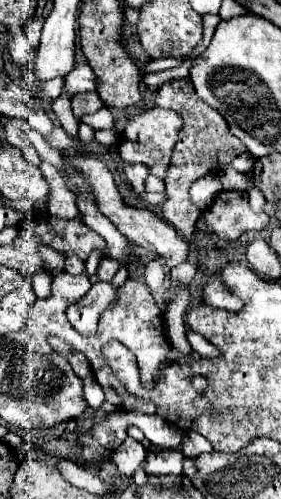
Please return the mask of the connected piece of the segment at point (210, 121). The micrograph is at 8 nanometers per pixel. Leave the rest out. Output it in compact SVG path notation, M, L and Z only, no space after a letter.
M172 82L162 84L157 97L155 97L155 105L177 111L181 121L183 121L183 125L179 129L179 139L177 139L177 145L175 145L175 151L173 151L171 167L169 167L167 179L165 179L167 201L161 205L161 211L163 211L163 217L175 229L179 229L179 233L183 233L183 237L187 237L191 241L191 253L193 253L193 259L197 259L195 223L197 223L199 211L195 209L195 205L191 205L189 187L199 177L205 177L209 173L221 173L225 165L229 165L235 157L247 153L247 149L229 131L223 115L197 97L197 93L193 91L192 84L181 85L181 87L175 87Z

